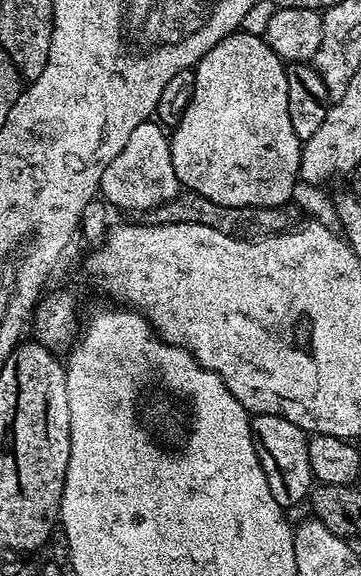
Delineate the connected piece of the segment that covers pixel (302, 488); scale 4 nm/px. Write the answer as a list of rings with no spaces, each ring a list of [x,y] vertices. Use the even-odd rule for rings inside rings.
[[[255,415],[250,421],[250,429],[254,435],[256,454],[260,458],[260,466],[264,466],[264,474],[268,478],[268,487],[272,490],[272,498],[280,502],[283,510],[291,510],[298,503],[309,497],[316,481],[314,471],[308,458],[310,441],[308,434],[300,426],[288,422],[283,416]]]

